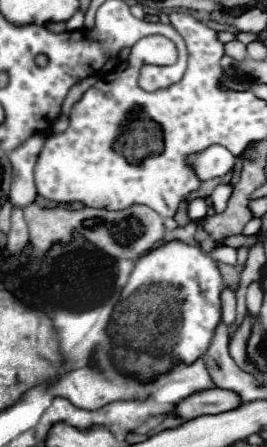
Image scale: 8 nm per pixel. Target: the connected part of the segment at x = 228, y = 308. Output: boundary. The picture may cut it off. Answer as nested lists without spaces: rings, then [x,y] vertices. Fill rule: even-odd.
[[[230,288],[222,292],[222,322],[230,326],[236,320],[236,298]]]

